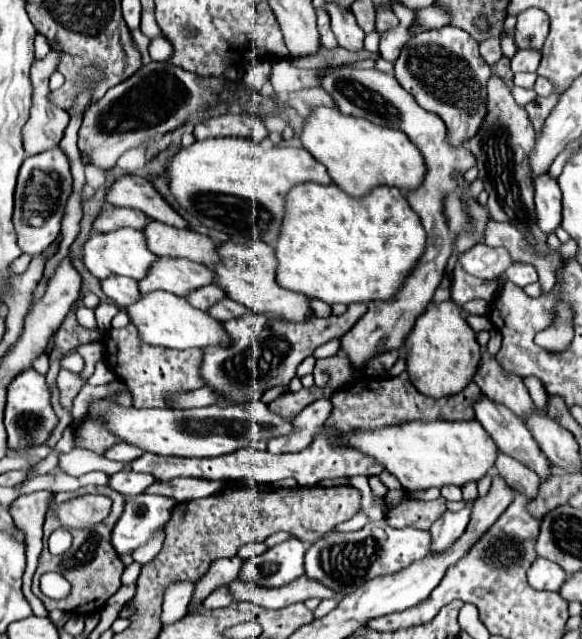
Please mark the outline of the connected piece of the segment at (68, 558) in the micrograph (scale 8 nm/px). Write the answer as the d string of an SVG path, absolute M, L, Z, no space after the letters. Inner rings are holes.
M103 485L103 487L99 487L97 491L103 493L103 495L113 497L113 499L115 499L115 509L113 509L113 511L109 513L109 517L107 517L101 525L97 525L93 531L71 531L71 535L73 535L73 545L71 545L71 549L69 549L67 553L63 553L61 557L53 557L53 555L49 553L49 549L47 549L47 539L49 539L49 535L51 535L55 529L59 529L59 521L55 519L55 515L51 515L53 509L47 511L45 525L43 525L43 531L45 531L43 545L45 545L45 547L43 547L43 553L41 553L41 557L39 557L39 567L37 567L35 575L33 575L33 593L43 601L43 605L45 605L47 611L61 609L61 611L65 611L65 613L93 615L95 611L101 611L103 605L107 603L111 595L121 587L121 575L123 575L125 566L121 563L121 559L115 555L113 547L111 547L111 529L113 529L115 521L121 517L121 511L123 511L123 507L125 507L125 497L123 497L121 493L117 493L117 491L105 493L105 489L109 489L109 485ZM47 571L57 571L57 573L61 573L61 575L71 583L71 593L69 593L65 599L53 601L53 599L49 599L47 595L41 593L41 589L39 589L39 577L41 577L43 573L47 573Z

